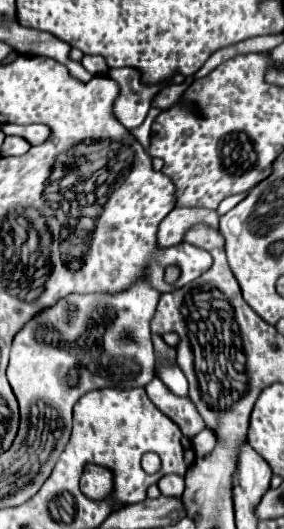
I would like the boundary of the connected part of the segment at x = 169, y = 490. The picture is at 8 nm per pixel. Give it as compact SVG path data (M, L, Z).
M166 475L158 481L158 489L166 497L180 497L184 491L184 479L178 475Z

